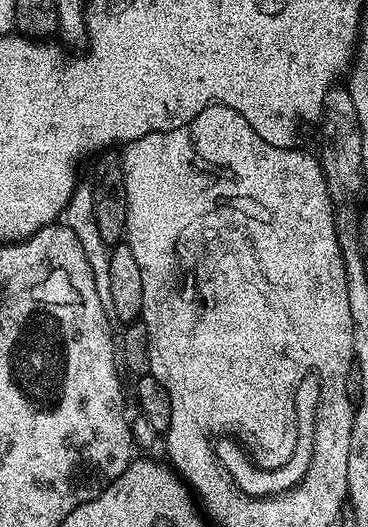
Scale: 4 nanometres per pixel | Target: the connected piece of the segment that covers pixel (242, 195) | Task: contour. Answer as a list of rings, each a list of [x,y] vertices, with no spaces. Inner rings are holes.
[[[220,102],[207,105],[198,116],[191,118],[191,122],[187,122],[183,126],[179,126],[175,130],[167,130],[166,132],[152,132],[146,136],[140,136],[138,140],[130,140],[124,145],[124,151],[120,153],[121,168],[125,171],[125,189],[127,190],[127,214],[125,215],[125,236],[129,249],[135,254],[135,262],[139,262],[139,270],[143,273],[143,310],[140,319],[144,320],[147,326],[147,338],[149,339],[149,357],[151,358],[151,366],[149,372],[159,382],[163,382],[163,386],[168,390],[174,401],[180,402],[183,410],[187,414],[192,414],[195,422],[199,422],[199,426],[210,437],[217,436],[234,436],[239,443],[242,444],[244,451],[248,452],[277,452],[277,444],[285,444],[285,440],[269,440],[269,432],[285,432],[285,428],[281,428],[281,424],[293,424],[293,420],[285,420],[285,388],[302,387],[305,375],[316,374],[319,370],[327,367],[329,361],[337,361],[345,364],[345,312],[349,308],[347,306],[347,282],[345,281],[345,263],[343,262],[343,254],[341,247],[337,241],[337,217],[335,215],[335,205],[333,199],[329,197],[327,190],[327,182],[325,175],[321,169],[321,161],[316,155],[313,156],[309,150],[301,148],[280,148],[279,146],[271,146],[267,142],[263,142],[263,138],[259,138],[259,134],[253,132],[253,127],[247,122],[247,118],[243,118],[243,114],[239,114],[235,110],[231,110]]]

